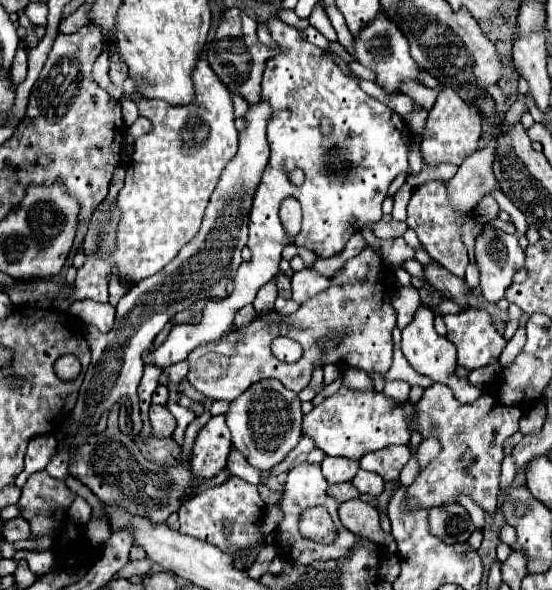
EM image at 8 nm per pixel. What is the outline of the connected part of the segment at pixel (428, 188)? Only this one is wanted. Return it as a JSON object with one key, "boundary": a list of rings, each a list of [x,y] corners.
{"boundary":[[[425,182],[413,190],[413,196],[407,206],[409,228],[413,228],[417,232],[419,240],[427,248],[429,256],[459,278],[465,276],[465,268],[469,264],[467,248],[461,242],[461,234],[459,234],[459,226],[463,224],[463,220],[465,218],[457,218],[455,212],[451,210],[451,206],[447,204],[445,182]]]}

